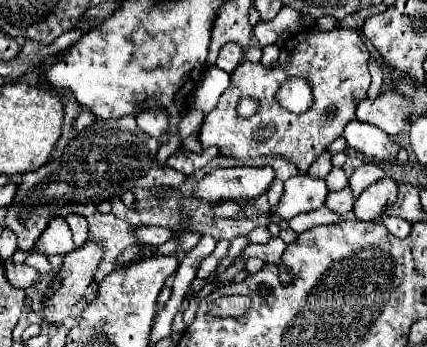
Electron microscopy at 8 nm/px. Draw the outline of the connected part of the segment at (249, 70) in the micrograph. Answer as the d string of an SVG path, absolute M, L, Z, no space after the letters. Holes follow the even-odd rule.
M307 28L307 30L299 32L299 34L289 36L285 40L285 44L281 46L281 54L297 54L297 60L291 56L293 62L287 62L289 56L285 56L285 58L279 58L271 68L265 68L261 62L245 62L243 68L233 74L229 88L219 98L219 104L205 116L205 122L201 126L201 136L199 136L203 148L219 146L219 154L233 156L233 158L283 156L283 158L291 160L301 172L307 172L309 166L327 150L327 146L335 138L339 138L343 134L343 128L351 122L351 118L355 118L357 104L365 98L365 94L369 90L369 82L371 82L371 76L369 76L369 70L367 70L369 50L367 50L363 38L357 34L357 30L351 30L351 28L333 28L331 32L319 32L315 28ZM295 74L301 76L301 78L307 78L311 88L313 88L313 94L315 94L313 106L305 114L287 112L277 102L273 102L273 96L279 90L279 86L289 76L295 76ZM241 96L253 96L253 98L257 98L261 102L259 112L253 118L249 118L249 120L239 120L237 118L236 108Z

